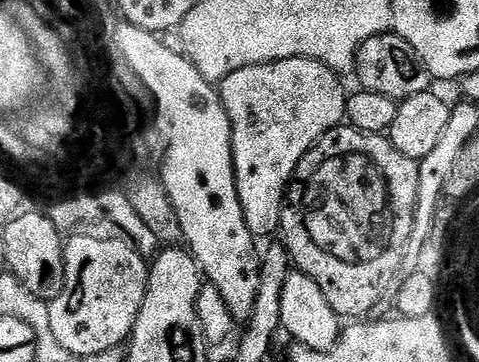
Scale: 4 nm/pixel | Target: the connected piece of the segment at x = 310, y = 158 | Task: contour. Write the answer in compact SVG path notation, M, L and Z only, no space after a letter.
M342 125L327 132L303 157L303 161L299 161L289 185L285 208L281 211L279 239L289 250L292 266L307 273L307 277L323 289L323 297L327 297L337 315L365 317L379 301L407 249L418 197L418 160L403 157L385 135L363 133Z

